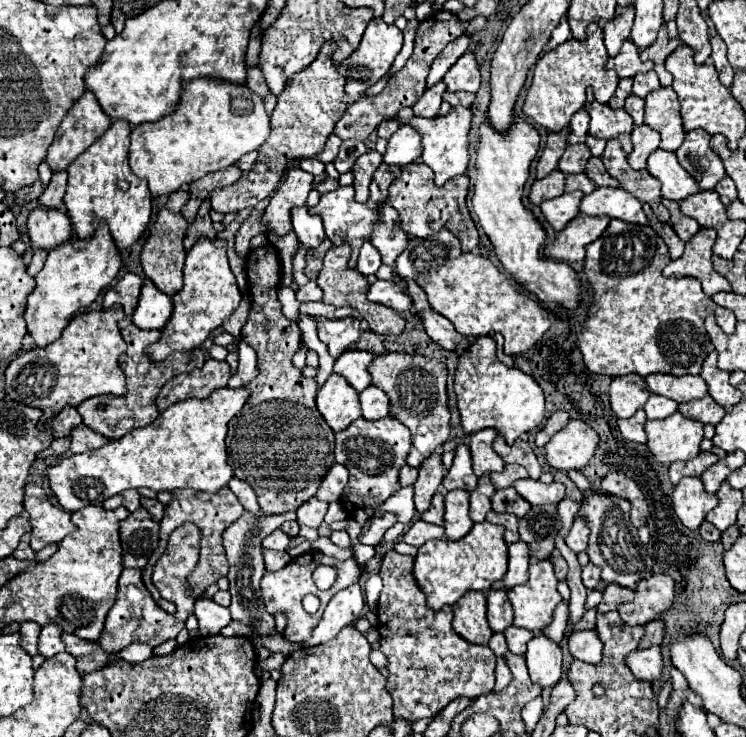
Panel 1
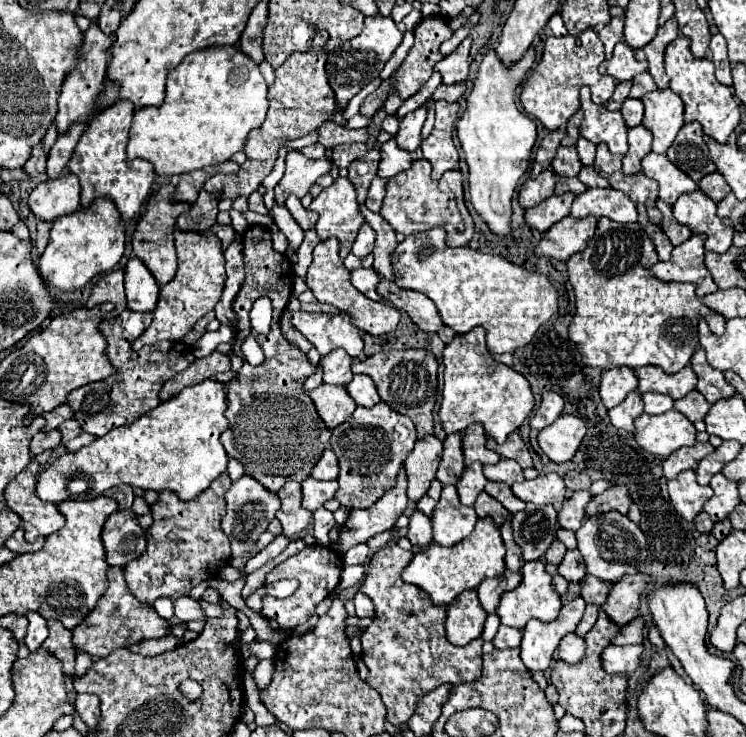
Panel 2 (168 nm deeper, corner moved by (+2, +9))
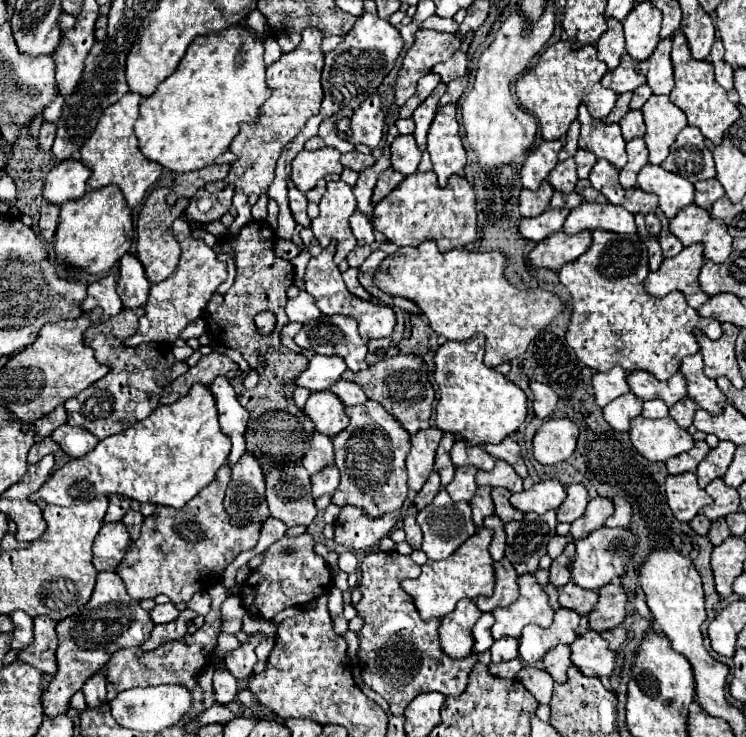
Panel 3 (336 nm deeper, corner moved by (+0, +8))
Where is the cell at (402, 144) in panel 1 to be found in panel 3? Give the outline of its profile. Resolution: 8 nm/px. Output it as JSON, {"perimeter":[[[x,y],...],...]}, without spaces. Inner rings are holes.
{"perimeter":[[[440,84],[416,110],[414,110],[414,116],[412,120],[416,122],[416,130],[414,130],[414,138],[416,138],[416,144],[422,148],[426,144],[426,134],[428,134],[428,128],[436,116],[436,110],[438,110],[438,100],[440,96],[446,92],[446,86]]]}

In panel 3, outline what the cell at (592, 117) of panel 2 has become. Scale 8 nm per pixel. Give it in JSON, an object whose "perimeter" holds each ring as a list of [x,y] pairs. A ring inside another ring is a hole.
{"perimeter":[[[586,104],[578,108],[578,122],[582,124],[578,146],[596,154],[596,158],[604,158],[612,162],[616,168],[626,164],[626,140],[620,134],[620,124],[608,124],[590,116]]]}

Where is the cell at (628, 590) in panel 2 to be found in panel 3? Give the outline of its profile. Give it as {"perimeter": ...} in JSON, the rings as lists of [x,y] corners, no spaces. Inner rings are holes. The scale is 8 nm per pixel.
{"perimeter":[[[606,584],[598,590],[600,598],[596,608],[590,612],[590,628],[596,632],[612,630],[624,622],[628,594],[622,584]]]}

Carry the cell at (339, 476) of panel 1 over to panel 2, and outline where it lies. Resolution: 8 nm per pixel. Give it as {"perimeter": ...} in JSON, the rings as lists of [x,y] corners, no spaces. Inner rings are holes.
{"perimeter":[[[326,449],[322,453],[322,459],[318,459],[318,463],[314,465],[314,471],[310,475],[314,479],[320,479],[320,481],[338,479],[338,459],[336,459],[332,449]]]}

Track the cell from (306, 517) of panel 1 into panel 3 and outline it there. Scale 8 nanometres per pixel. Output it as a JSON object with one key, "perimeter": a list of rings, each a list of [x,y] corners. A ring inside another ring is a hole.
{"perimeter":[[[336,466],[326,468],[324,472],[318,472],[316,476],[312,476],[312,496],[314,496],[314,500],[318,500],[324,494],[332,496],[334,490],[338,488],[338,484],[340,484],[340,474],[338,474]]]}

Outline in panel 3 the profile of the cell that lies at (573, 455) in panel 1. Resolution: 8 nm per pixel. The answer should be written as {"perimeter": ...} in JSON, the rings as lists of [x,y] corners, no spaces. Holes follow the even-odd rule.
{"perimeter":[[[548,420],[534,436],[534,458],[540,464],[558,464],[572,456],[578,438],[578,426],[572,420]]]}

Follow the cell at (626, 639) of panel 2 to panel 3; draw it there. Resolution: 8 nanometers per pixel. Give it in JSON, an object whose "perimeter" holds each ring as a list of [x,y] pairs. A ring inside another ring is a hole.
{"perimeter":[[[622,624],[616,626],[616,628],[612,628],[612,630],[602,632],[602,636],[608,640],[608,646],[610,646],[612,650],[618,650],[618,648],[628,640],[628,632],[626,632],[626,628],[624,628]]]}

